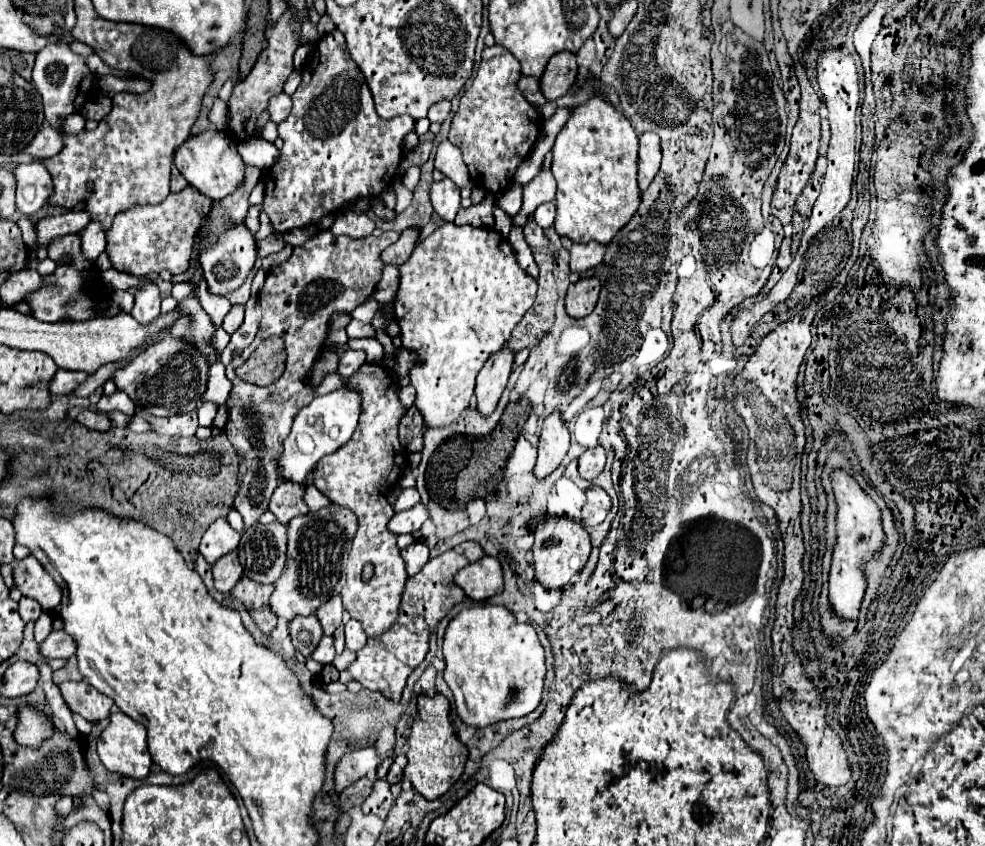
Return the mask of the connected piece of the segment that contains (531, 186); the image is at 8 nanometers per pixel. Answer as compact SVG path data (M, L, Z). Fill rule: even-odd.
M540 170L526 186L524 186L524 202L520 212L514 216L516 226L524 226L526 216L530 216L540 204L552 202L556 196L556 180L550 170Z

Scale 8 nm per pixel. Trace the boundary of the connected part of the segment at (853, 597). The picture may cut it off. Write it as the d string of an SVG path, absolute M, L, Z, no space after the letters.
M832 472L832 486L836 494L838 504L838 544L834 548L832 558L832 570L830 570L830 604L834 612L842 618L856 618L860 600L864 596L866 578L860 570L860 564L870 560L876 550L882 548L882 526L880 526L880 510L878 506L862 492L858 482L844 474L844 472Z

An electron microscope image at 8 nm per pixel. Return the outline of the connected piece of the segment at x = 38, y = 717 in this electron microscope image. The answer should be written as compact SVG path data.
M30 704L18 708L18 724L14 730L14 740L22 746L40 748L48 738L54 734L56 718L52 714L46 714L40 708L34 708Z

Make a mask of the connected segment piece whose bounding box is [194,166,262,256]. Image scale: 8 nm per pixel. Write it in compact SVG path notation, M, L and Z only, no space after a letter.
M246 166L244 182L236 188L236 192L232 192L230 196L222 198L220 202L216 202L212 206L212 210L210 210L212 216L208 216L208 224L198 234L196 244L194 244L194 250L198 256L202 254L204 244L208 244L208 246L216 244L224 232L228 232L230 228L236 228L238 224L244 222L246 212L248 212L248 196L252 192L252 188L256 186L260 174L262 172L256 166Z

